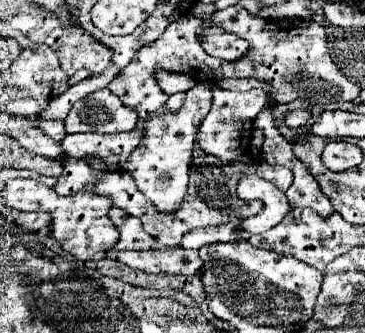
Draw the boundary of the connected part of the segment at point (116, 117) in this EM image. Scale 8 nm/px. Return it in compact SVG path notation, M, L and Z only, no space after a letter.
M98 89L96 93L76 101L64 119L68 133L98 131L98 133L120 133L134 129L136 111L122 105L118 95L110 89Z

